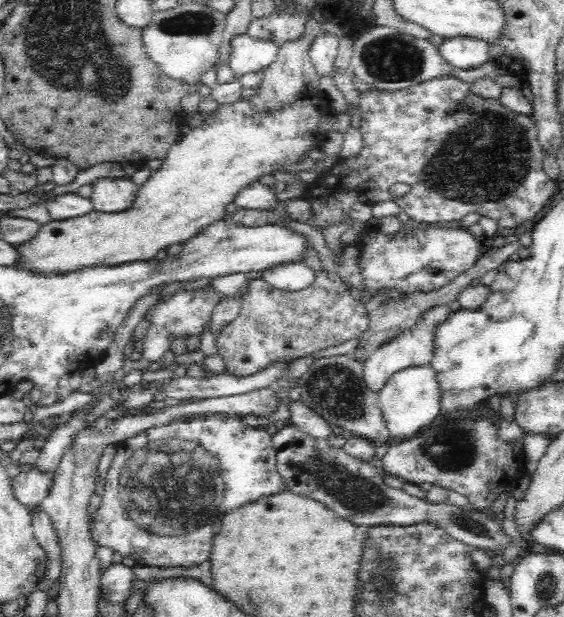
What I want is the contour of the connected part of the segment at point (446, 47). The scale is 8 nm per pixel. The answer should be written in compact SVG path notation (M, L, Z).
M447 38L438 46L438 51L451 66L459 70L479 68L490 60L488 44L475 38Z

